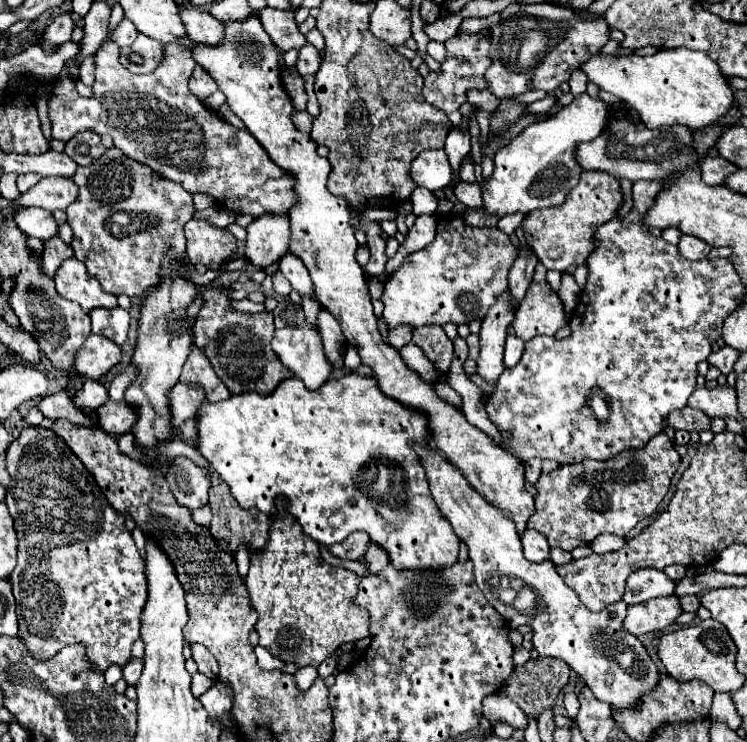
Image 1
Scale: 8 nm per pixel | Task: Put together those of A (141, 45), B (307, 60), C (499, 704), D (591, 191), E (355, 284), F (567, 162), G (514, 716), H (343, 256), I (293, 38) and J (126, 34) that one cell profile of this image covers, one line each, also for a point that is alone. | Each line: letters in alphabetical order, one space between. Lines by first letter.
A
B
C G
D
E H
F
I
J

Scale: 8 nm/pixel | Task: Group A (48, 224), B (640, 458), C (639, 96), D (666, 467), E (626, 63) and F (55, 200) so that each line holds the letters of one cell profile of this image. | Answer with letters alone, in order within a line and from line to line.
A
B D
C E
F

